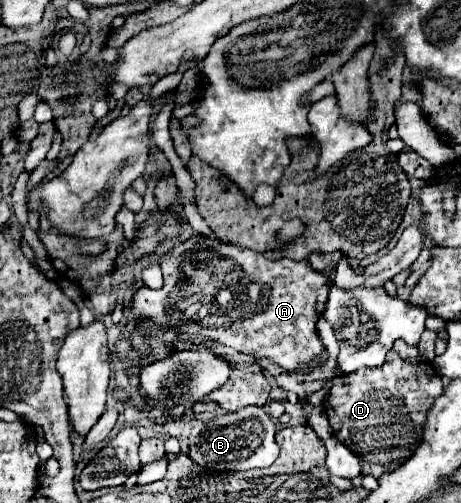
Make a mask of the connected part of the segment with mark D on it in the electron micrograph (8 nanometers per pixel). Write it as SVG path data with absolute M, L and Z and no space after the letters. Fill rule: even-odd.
M396 351L386 355L382 367L362 367L354 373L338 373L324 409L334 437L360 457L362 475L380 477L396 469L418 447L426 413L442 393L442 379L428 361L406 363Z

